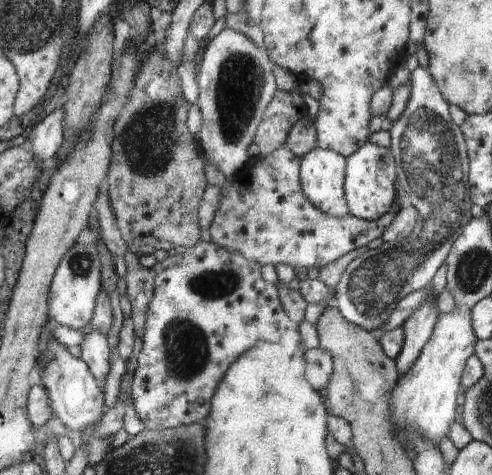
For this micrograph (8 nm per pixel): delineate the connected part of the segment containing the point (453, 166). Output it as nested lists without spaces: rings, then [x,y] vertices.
[[[417,67],[411,72],[409,83],[411,95],[404,112],[393,122],[391,134],[392,152],[399,154],[399,181],[402,192],[410,197],[410,204],[421,212],[414,230],[400,243],[384,241],[375,249],[360,253],[342,273],[340,282],[334,290],[334,304],[340,314],[360,328],[379,333],[390,313],[396,308],[397,301],[411,292],[430,286],[434,274],[447,259],[452,243],[459,238],[471,216],[471,198],[467,193],[468,182],[468,145],[462,129],[453,122],[450,105],[444,100],[429,70]]]

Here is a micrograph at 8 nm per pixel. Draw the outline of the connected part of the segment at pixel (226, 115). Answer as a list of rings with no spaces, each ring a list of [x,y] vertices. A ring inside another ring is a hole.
[[[224,28],[212,40],[209,40],[208,46],[201,56],[203,58],[200,64],[200,70],[197,74],[199,88],[199,98],[197,105],[202,112],[202,127],[196,133],[196,140],[199,140],[201,151],[204,152],[205,159],[209,163],[217,166],[226,178],[236,174],[244,162],[246,162],[246,146],[252,142],[256,126],[262,120],[266,107],[270,106],[272,96],[276,92],[276,82],[272,74],[272,62],[270,54],[266,54],[264,48],[254,44],[244,31]]]

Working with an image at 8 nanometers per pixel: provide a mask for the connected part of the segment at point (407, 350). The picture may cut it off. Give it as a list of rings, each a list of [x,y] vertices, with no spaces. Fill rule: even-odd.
[[[431,295],[428,301],[424,301],[404,322],[402,328],[405,334],[403,347],[394,360],[399,376],[408,374],[415,360],[422,354],[423,348],[431,340],[432,331],[439,318],[439,310],[436,304],[437,296]]]

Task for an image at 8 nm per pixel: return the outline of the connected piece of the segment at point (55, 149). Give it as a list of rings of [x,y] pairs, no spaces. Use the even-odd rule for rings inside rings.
[[[62,107],[54,109],[38,126],[26,142],[28,150],[43,163],[58,154],[61,144],[65,142],[65,112]]]

